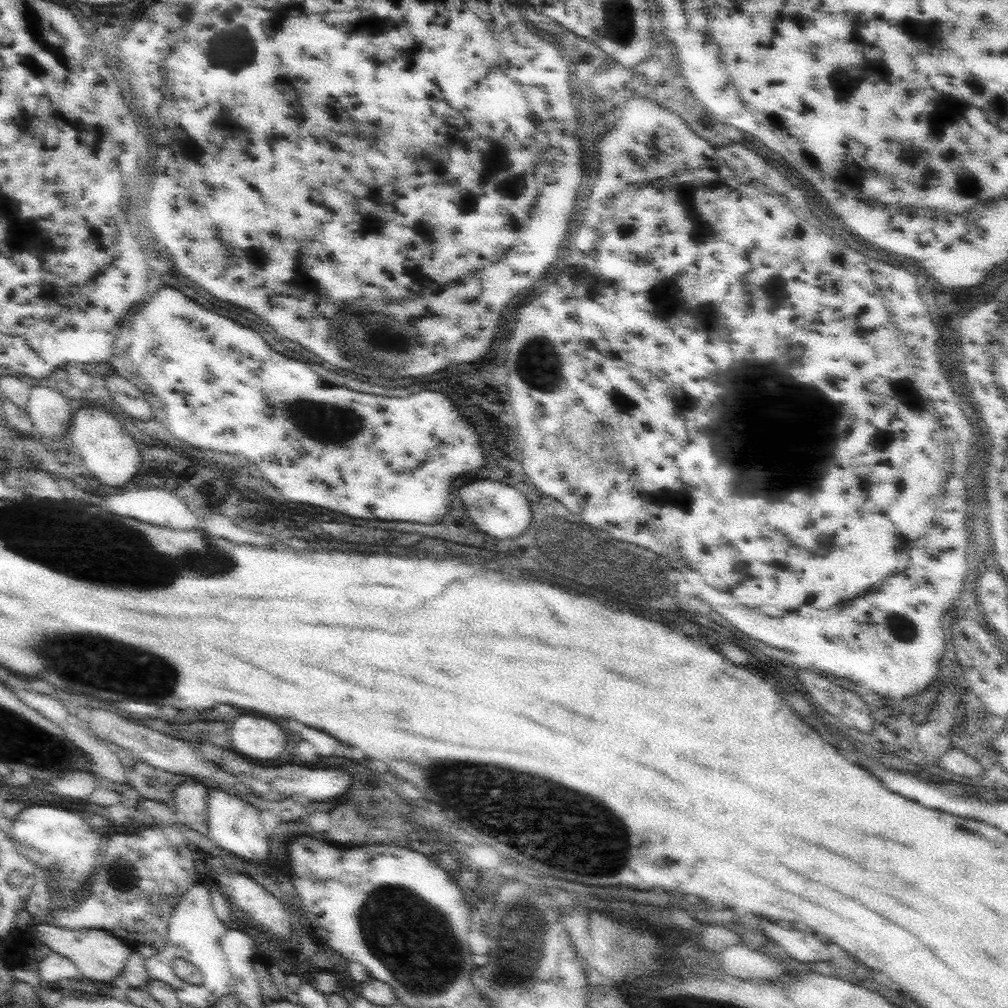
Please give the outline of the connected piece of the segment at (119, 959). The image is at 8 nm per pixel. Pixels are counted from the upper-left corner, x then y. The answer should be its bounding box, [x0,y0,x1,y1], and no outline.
[33,924,135,982]

